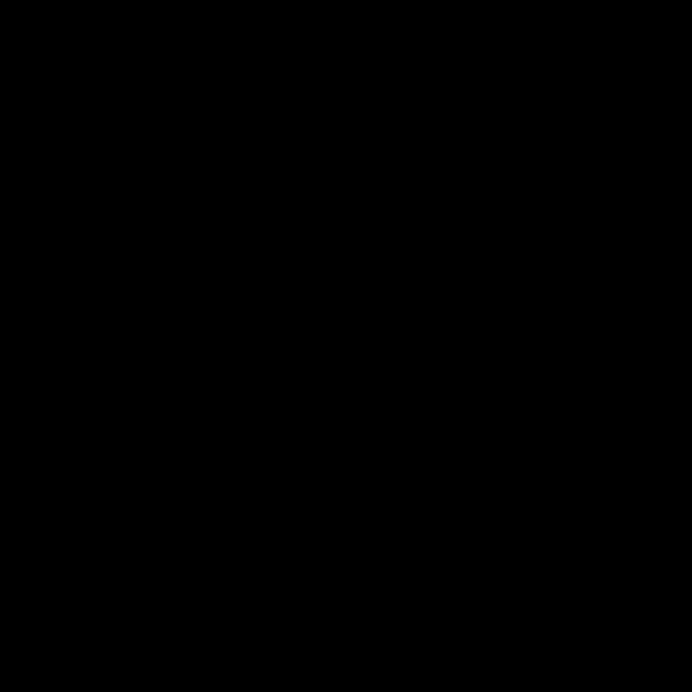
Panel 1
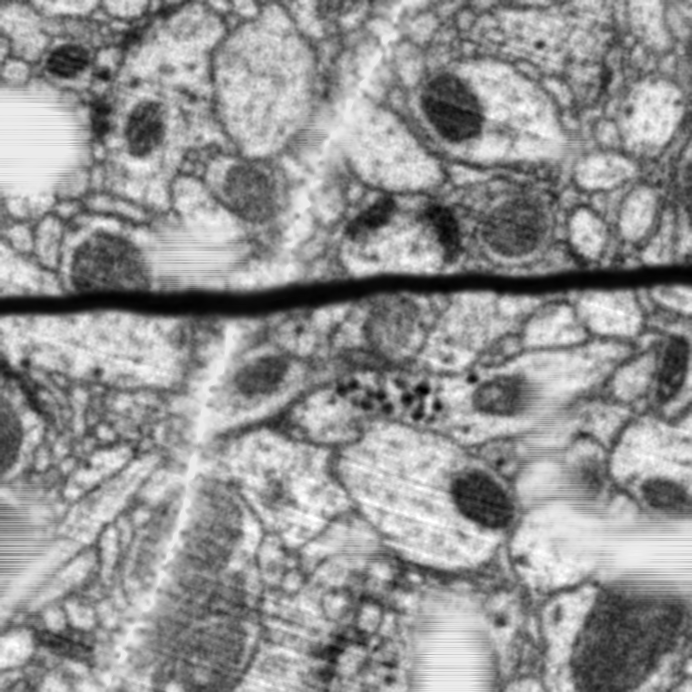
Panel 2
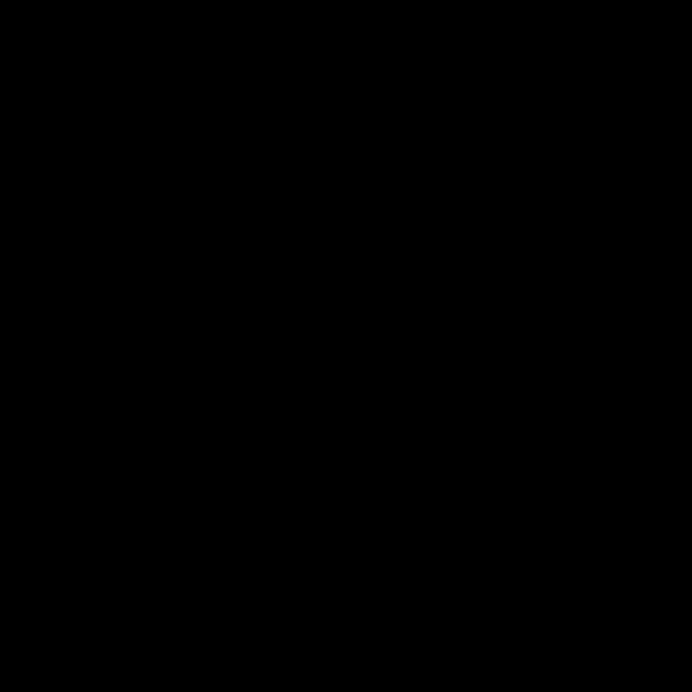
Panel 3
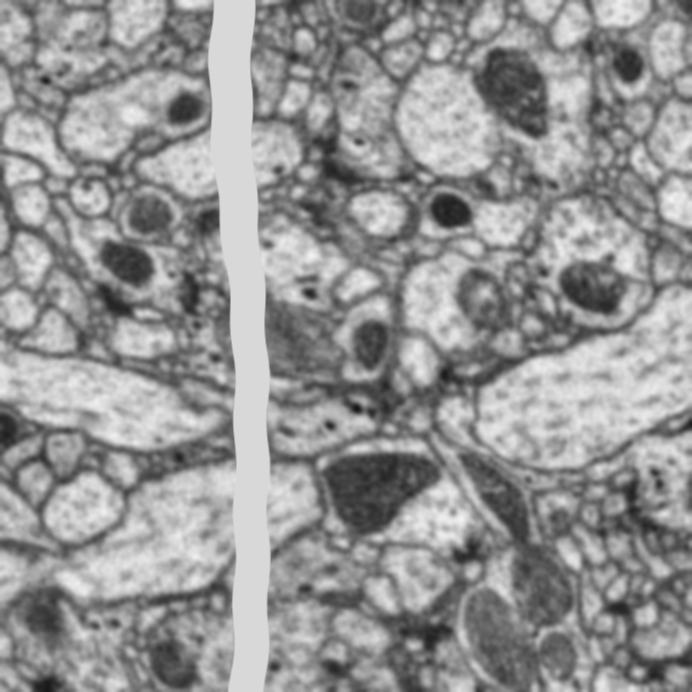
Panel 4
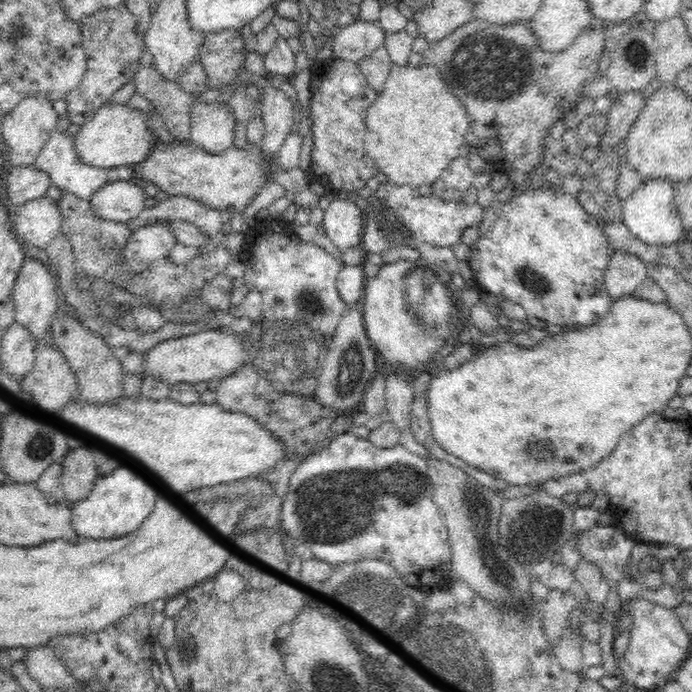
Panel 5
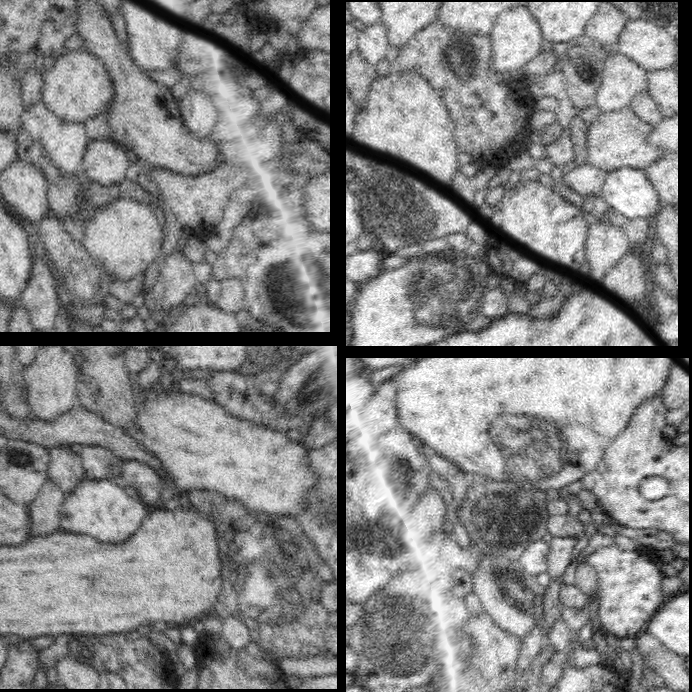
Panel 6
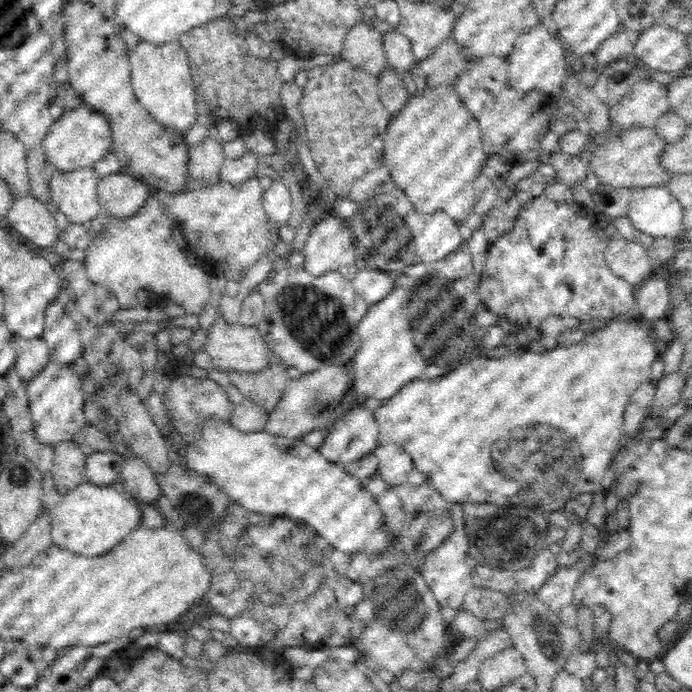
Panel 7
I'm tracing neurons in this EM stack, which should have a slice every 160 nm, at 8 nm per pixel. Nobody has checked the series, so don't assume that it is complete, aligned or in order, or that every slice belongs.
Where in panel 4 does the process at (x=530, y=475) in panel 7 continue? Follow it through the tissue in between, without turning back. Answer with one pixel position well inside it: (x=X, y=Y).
(x=558, y=411)

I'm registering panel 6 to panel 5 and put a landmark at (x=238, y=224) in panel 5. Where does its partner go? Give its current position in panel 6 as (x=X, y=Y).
(x=221, y=196)

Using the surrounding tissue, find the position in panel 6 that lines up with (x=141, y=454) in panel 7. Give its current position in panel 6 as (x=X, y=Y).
(x=135, y=452)

